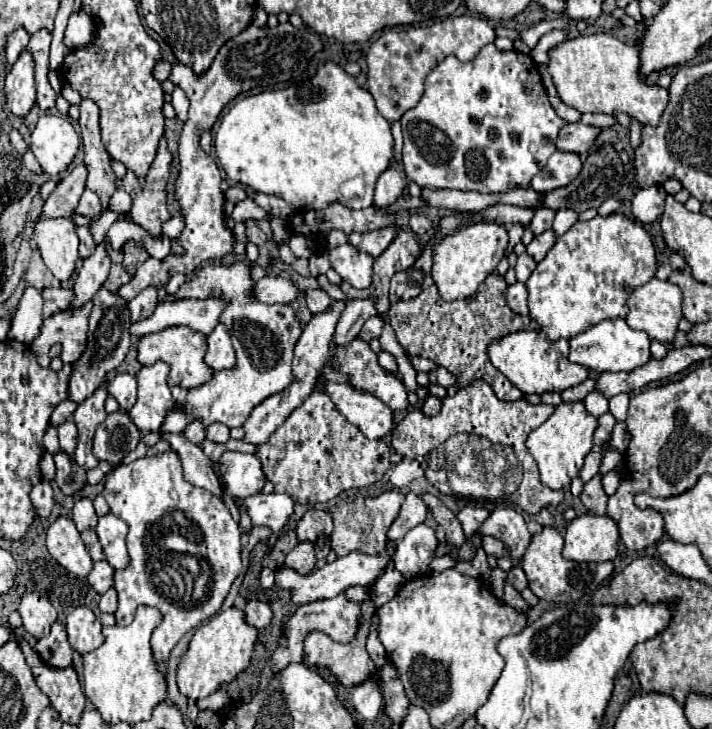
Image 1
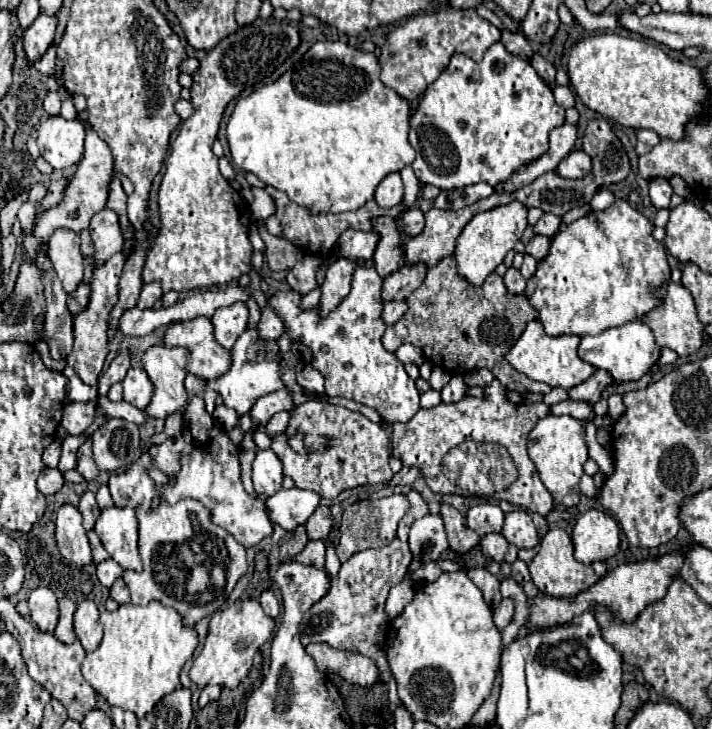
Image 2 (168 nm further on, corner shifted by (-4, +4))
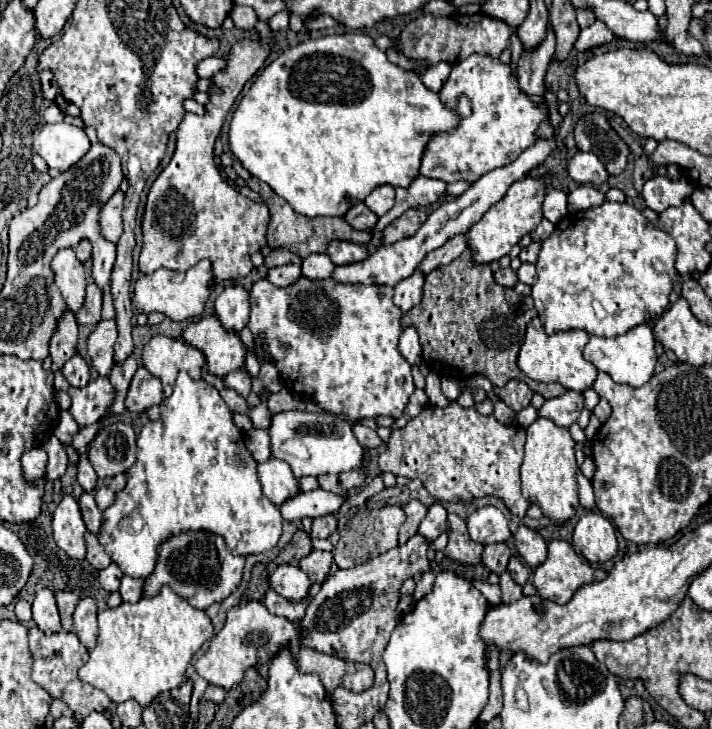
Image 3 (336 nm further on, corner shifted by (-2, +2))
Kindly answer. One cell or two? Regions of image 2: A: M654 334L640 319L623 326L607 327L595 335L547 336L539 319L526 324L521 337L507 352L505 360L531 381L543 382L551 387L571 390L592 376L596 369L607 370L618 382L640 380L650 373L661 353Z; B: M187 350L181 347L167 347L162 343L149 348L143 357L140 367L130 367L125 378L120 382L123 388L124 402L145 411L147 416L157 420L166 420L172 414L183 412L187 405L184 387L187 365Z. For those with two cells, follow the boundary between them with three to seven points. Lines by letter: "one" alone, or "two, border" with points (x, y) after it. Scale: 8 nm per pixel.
A: two, border (580, 337), (577, 354), (595, 369)
B: two, border (141, 365), (153, 388), (150, 400), (144, 410)

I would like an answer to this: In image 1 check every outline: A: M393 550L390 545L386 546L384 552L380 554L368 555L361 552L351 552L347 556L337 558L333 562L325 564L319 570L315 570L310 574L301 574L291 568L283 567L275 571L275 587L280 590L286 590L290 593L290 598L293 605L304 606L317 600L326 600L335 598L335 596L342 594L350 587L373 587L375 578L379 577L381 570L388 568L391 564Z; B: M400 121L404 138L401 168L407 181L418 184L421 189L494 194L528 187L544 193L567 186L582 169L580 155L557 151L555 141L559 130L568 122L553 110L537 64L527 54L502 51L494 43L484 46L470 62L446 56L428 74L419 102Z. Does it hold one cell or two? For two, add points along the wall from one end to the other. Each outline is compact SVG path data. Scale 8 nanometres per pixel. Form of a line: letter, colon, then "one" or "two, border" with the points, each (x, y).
A: one
B: two, border (556, 151), (528, 182), (528, 186)

